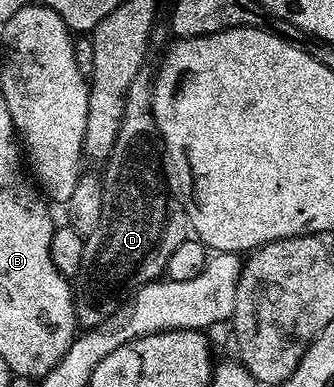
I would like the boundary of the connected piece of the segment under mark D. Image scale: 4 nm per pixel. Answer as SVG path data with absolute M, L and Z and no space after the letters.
M143 70L139 72L137 78L132 82L132 86L128 86L128 94L124 102L124 114L120 122L120 130L118 131L118 140L114 143L114 148L110 152L110 159L105 161L106 180L101 181L102 185L102 209L100 210L100 222L96 222L96 230L92 230L90 236L85 237L82 248L82 265L78 268L78 284L73 285L74 289L74 319L79 329L95 328L103 324L108 318L112 318L112 314L116 314L116 310L122 307L124 301L138 289L151 284L152 281L159 279L165 273L168 266L168 258L172 258L172 254L176 250L176 246L180 246L180 242L188 239L188 225L186 222L186 212L182 209L181 202L178 197L170 191L168 187L167 177L164 175L164 156L160 151L160 137L158 127L156 126L156 118L154 117L154 107L152 106L152 98L154 97L154 89L152 87L152 76L149 71Z

